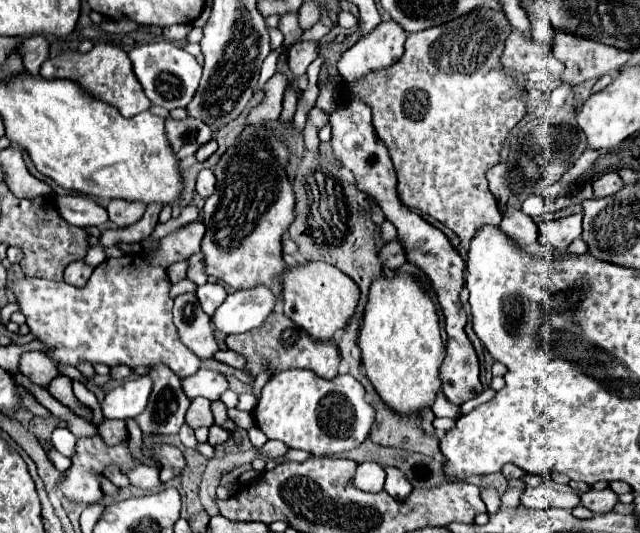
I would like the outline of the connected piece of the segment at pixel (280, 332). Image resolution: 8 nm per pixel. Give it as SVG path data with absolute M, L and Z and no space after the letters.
M270 313L270 317L260 327L250 329L248 333L228 335L226 345L236 353L246 355L250 375L258 375L260 371L266 369L268 363L270 363L272 371L284 371L284 369L292 369L292 367L302 367L302 369L314 371L316 375L320 375L324 379L332 379L332 377L338 375L340 353L332 345L332 341L316 341L316 339L312 339L302 327L298 327L294 321L290 321L282 313Z

